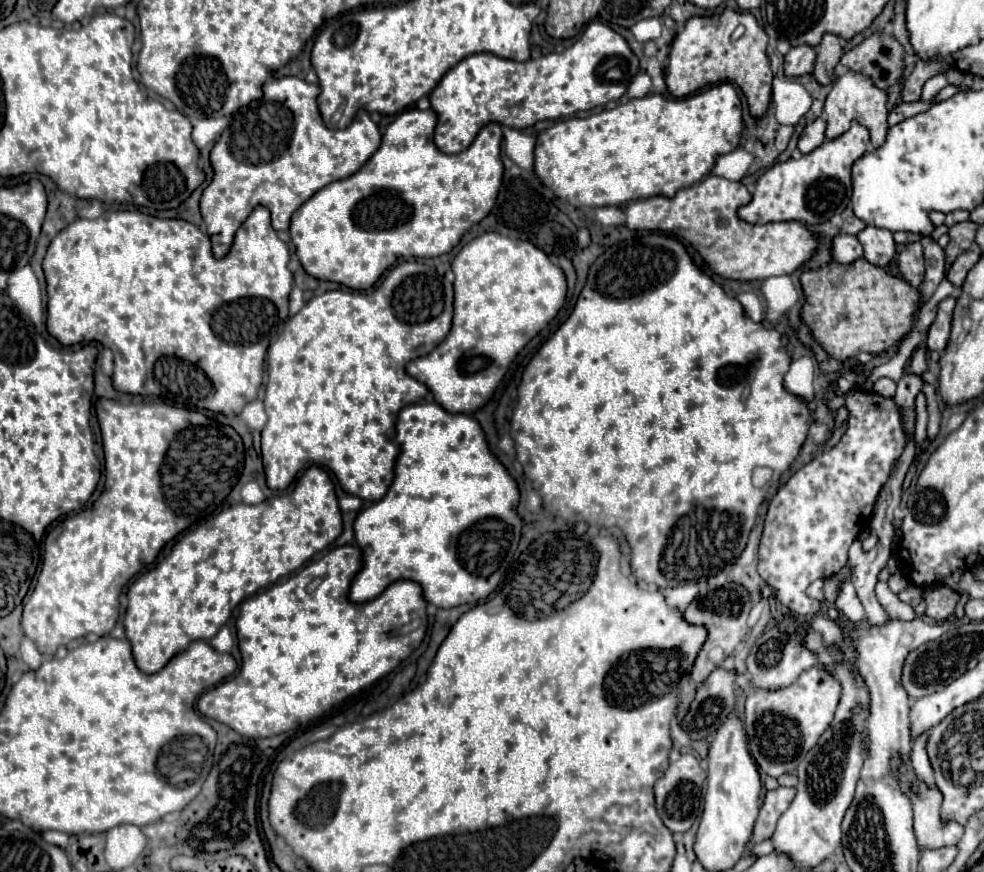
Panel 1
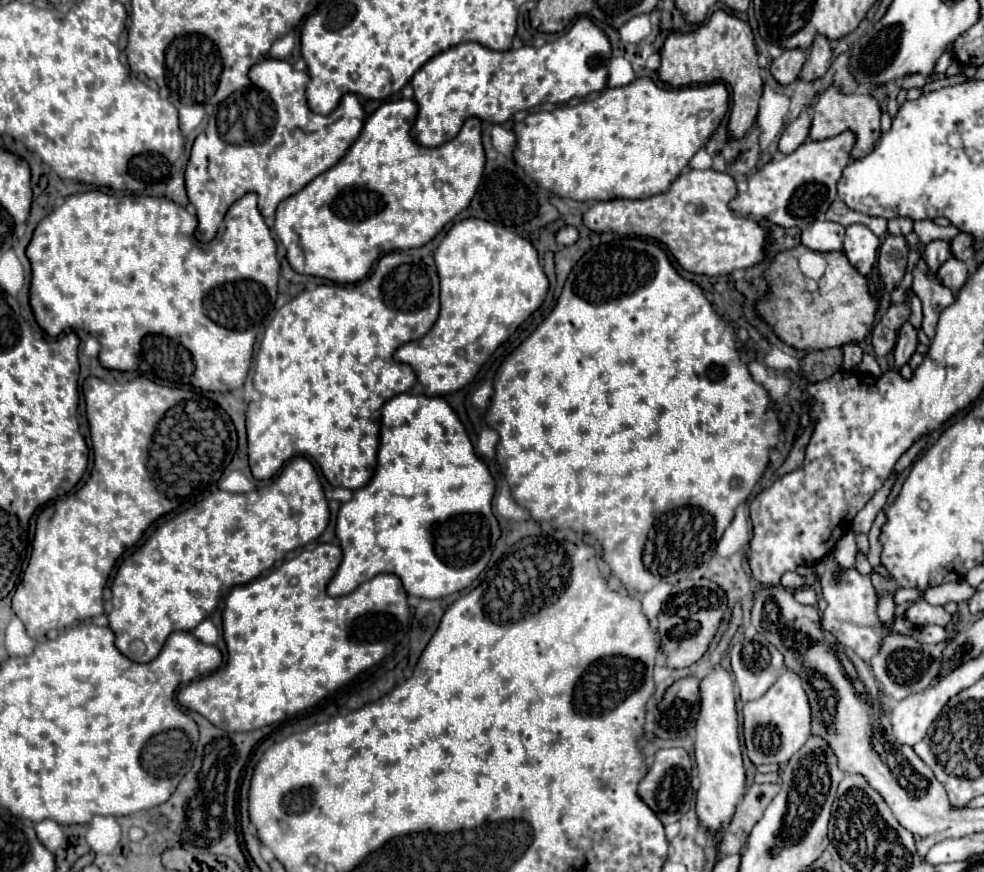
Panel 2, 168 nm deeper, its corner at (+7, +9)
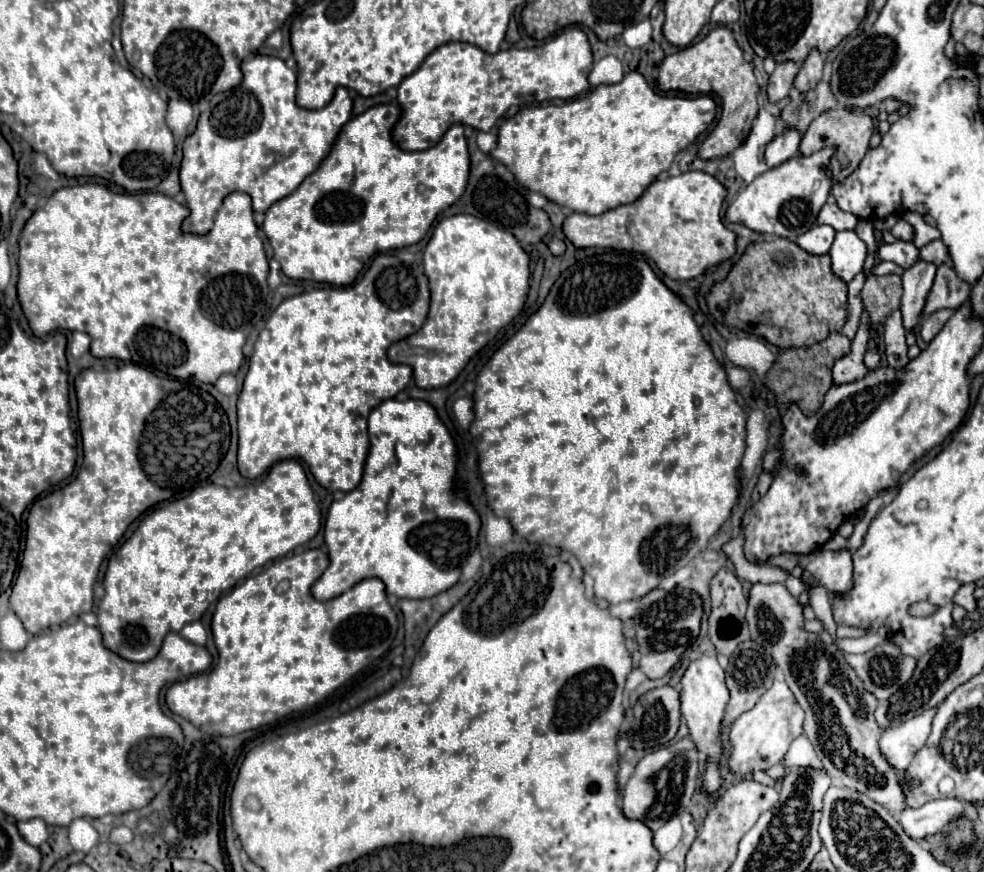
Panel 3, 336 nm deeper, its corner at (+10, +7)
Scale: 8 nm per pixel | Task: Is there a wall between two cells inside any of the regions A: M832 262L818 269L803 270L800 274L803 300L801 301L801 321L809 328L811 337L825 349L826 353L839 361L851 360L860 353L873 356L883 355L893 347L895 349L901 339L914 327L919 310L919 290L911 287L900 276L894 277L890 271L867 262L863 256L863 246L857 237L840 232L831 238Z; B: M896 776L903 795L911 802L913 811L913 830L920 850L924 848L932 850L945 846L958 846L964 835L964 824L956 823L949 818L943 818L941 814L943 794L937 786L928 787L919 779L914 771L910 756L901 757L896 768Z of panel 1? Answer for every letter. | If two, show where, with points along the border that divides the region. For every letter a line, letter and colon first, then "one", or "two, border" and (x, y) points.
A: two, border (861, 258), (856, 258), (847, 263), (832, 261)
B: one

